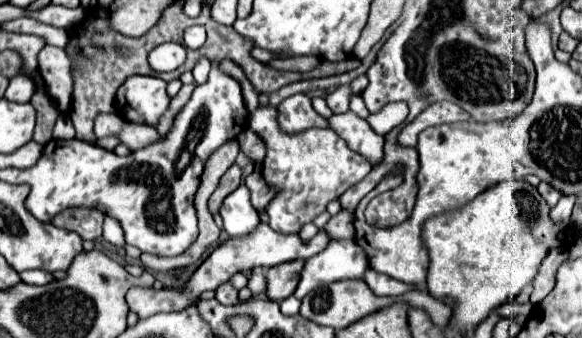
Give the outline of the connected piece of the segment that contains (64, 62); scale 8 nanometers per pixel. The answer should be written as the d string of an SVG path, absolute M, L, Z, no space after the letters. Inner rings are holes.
M45 45L37 56L38 69L41 69L45 91L57 103L57 107L69 115L73 79L69 71L67 53L61 47Z

